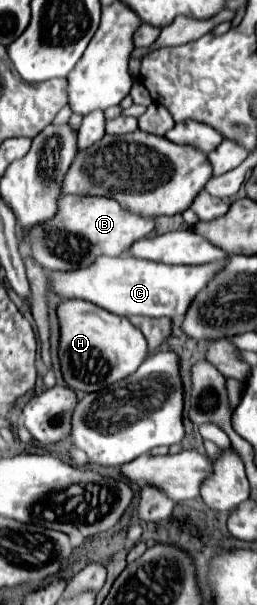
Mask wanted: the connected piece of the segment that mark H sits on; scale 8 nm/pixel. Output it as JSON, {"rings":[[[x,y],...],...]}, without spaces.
{"rings":[[[63,300],[57,306],[59,364],[63,380],[79,392],[97,392],[103,384],[127,378],[147,356],[145,336],[123,316],[111,314],[85,300]]]}

